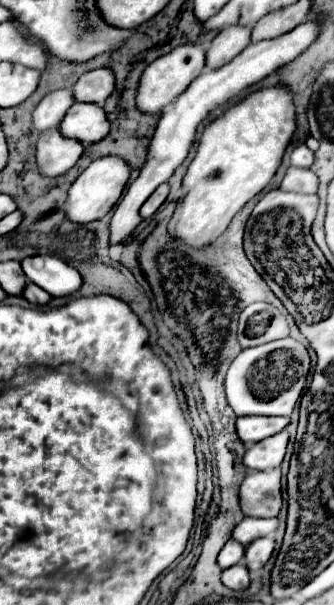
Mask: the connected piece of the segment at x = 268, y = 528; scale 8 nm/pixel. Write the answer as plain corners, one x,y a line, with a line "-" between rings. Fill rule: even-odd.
244,517
244,519
236,525
232,537
234,537
238,543
242,543
244,547
248,547
252,541
256,541
256,539
260,539
260,537
272,537
276,529
278,529
278,519
276,519
276,517
274,517
274,519

